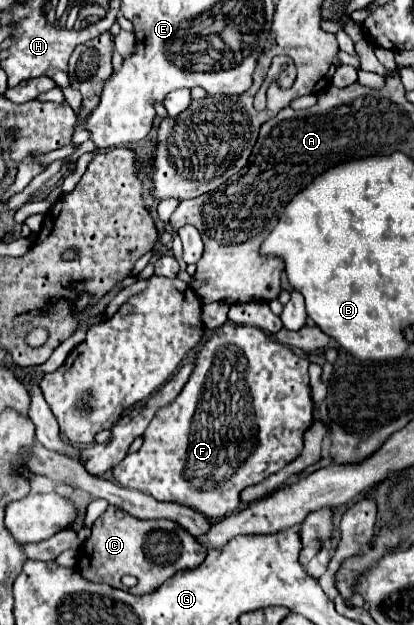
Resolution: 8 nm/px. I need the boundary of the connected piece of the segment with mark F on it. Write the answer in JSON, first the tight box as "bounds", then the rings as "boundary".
{"bounds":[113,324,313,520],"boundary":[[[223,324],[223,326],[215,328],[213,334],[207,338],[207,342],[195,352],[195,368],[193,368],[193,372],[189,376],[187,386],[181,390],[181,394],[173,402],[169,402],[167,406],[159,408],[157,414],[153,416],[151,424],[145,430],[145,442],[143,442],[141,450],[127,454],[127,458],[123,458],[113,468],[115,482],[119,486],[123,486],[123,488],[131,488],[131,490],[139,490],[139,492],[149,492],[155,500],[161,500],[161,502],[173,502],[175,500],[179,504],[185,504],[189,508],[195,508],[201,514],[205,514],[209,520],[225,518],[227,514],[231,514],[231,512],[235,512],[239,508],[239,504],[241,504],[241,492],[247,486],[263,482],[267,476],[275,474],[285,464],[289,464],[291,460],[295,460],[297,454],[303,450],[303,434],[305,434],[305,430],[313,422],[313,400],[311,400],[311,390],[309,390],[309,374],[307,374],[307,368],[309,368],[309,360],[307,358],[297,356],[291,348],[279,344],[275,338],[271,338],[271,334],[267,334],[265,330],[261,330],[257,326]]]}

